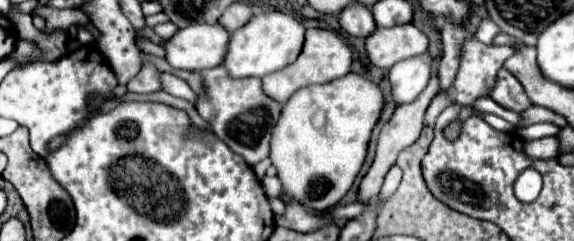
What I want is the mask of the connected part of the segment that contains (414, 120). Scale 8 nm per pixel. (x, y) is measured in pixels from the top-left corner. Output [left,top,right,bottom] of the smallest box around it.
[358,71,440,203]

